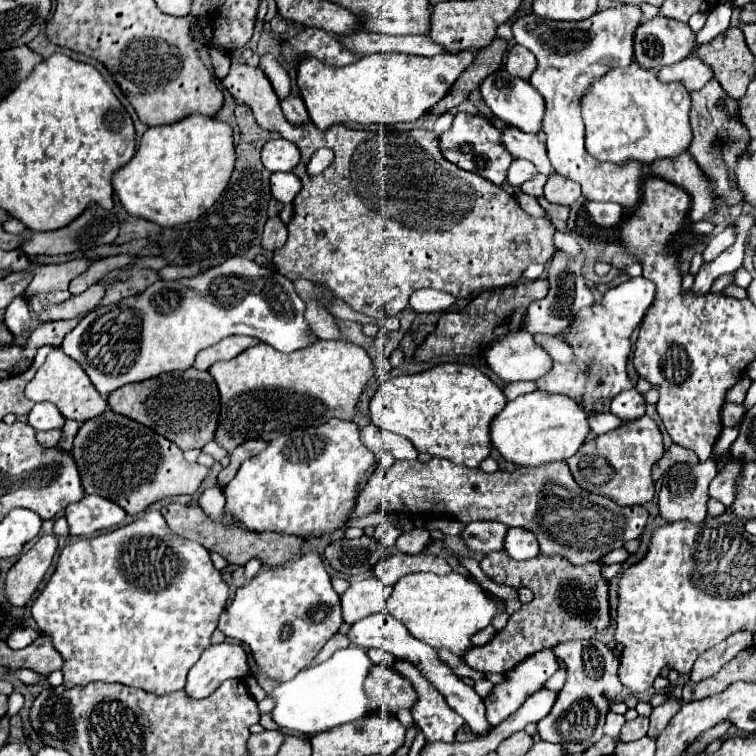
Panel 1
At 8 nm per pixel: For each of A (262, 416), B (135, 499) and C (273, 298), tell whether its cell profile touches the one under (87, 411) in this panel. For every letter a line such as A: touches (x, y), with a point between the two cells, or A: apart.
A: apart
B: touches (94, 416)
C: touches (84, 371)

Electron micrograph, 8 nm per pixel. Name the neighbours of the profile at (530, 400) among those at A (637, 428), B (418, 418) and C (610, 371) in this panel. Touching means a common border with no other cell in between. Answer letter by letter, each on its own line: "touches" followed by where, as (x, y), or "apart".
A: touches (577, 451)
B: touches (491, 421)
C: touches (564, 395)

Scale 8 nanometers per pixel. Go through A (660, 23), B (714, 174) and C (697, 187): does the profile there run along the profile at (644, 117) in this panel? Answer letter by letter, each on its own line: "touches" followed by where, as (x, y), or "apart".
A: touches (644, 67)
B: touches (689, 121)
C: touches (667, 158)

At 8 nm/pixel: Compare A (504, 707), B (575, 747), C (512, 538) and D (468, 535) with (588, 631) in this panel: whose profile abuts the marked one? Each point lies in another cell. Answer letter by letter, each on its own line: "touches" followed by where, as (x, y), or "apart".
A: touches (527, 657)
B: touches (574, 639)
C: touches (519, 559)
D: touches (493, 551)

